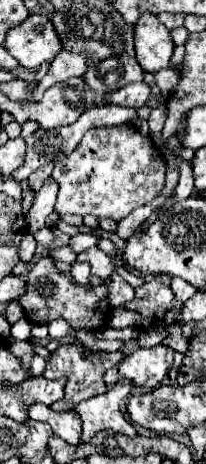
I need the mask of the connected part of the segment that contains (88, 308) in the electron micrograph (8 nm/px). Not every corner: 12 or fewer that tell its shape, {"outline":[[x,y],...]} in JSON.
{"outline":[[49,255],[17,297],[31,323],[65,319],[95,331],[111,315],[107,289],[83,289]]}

